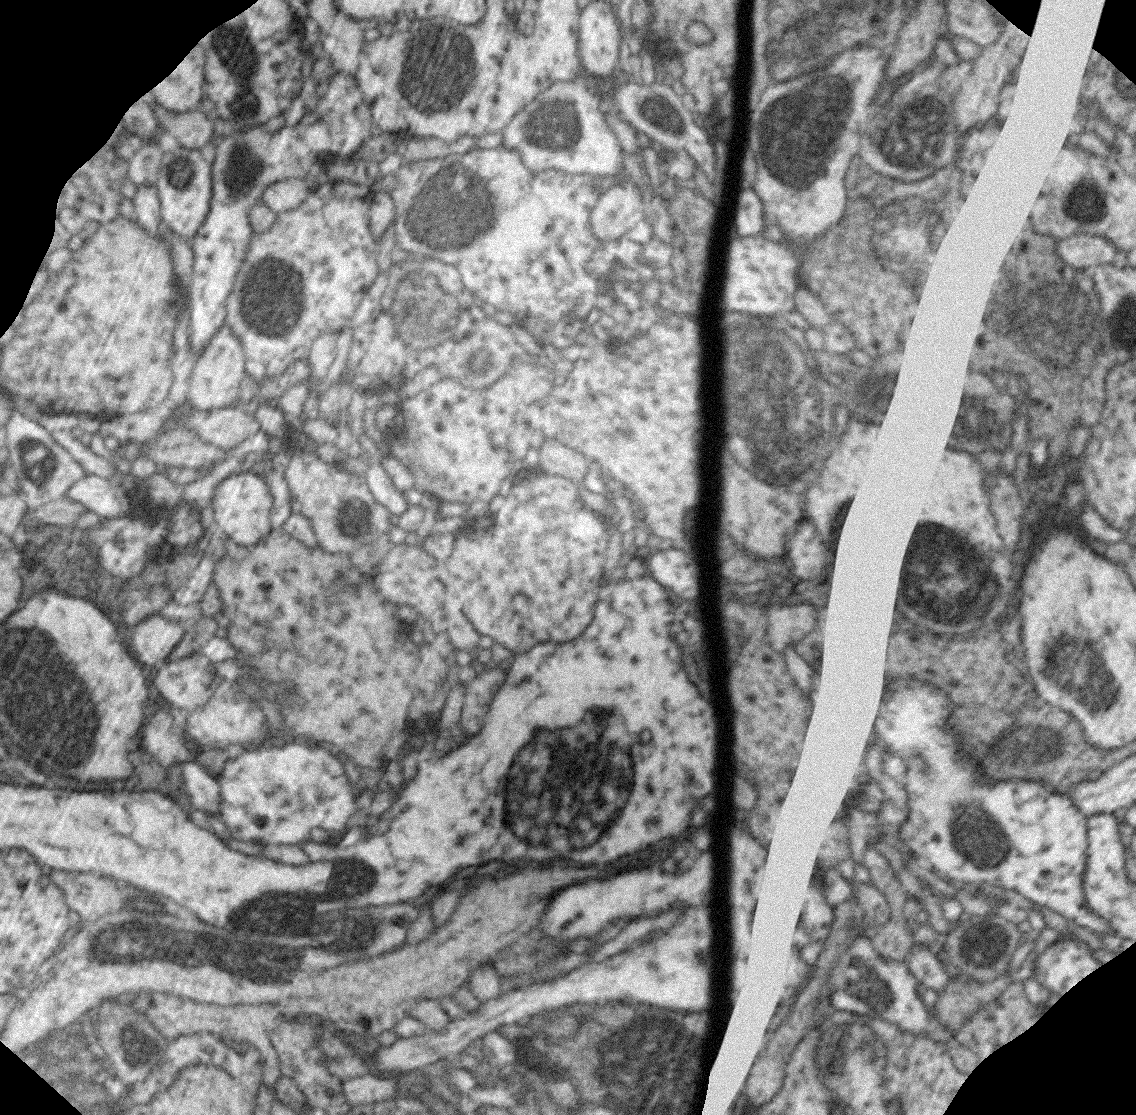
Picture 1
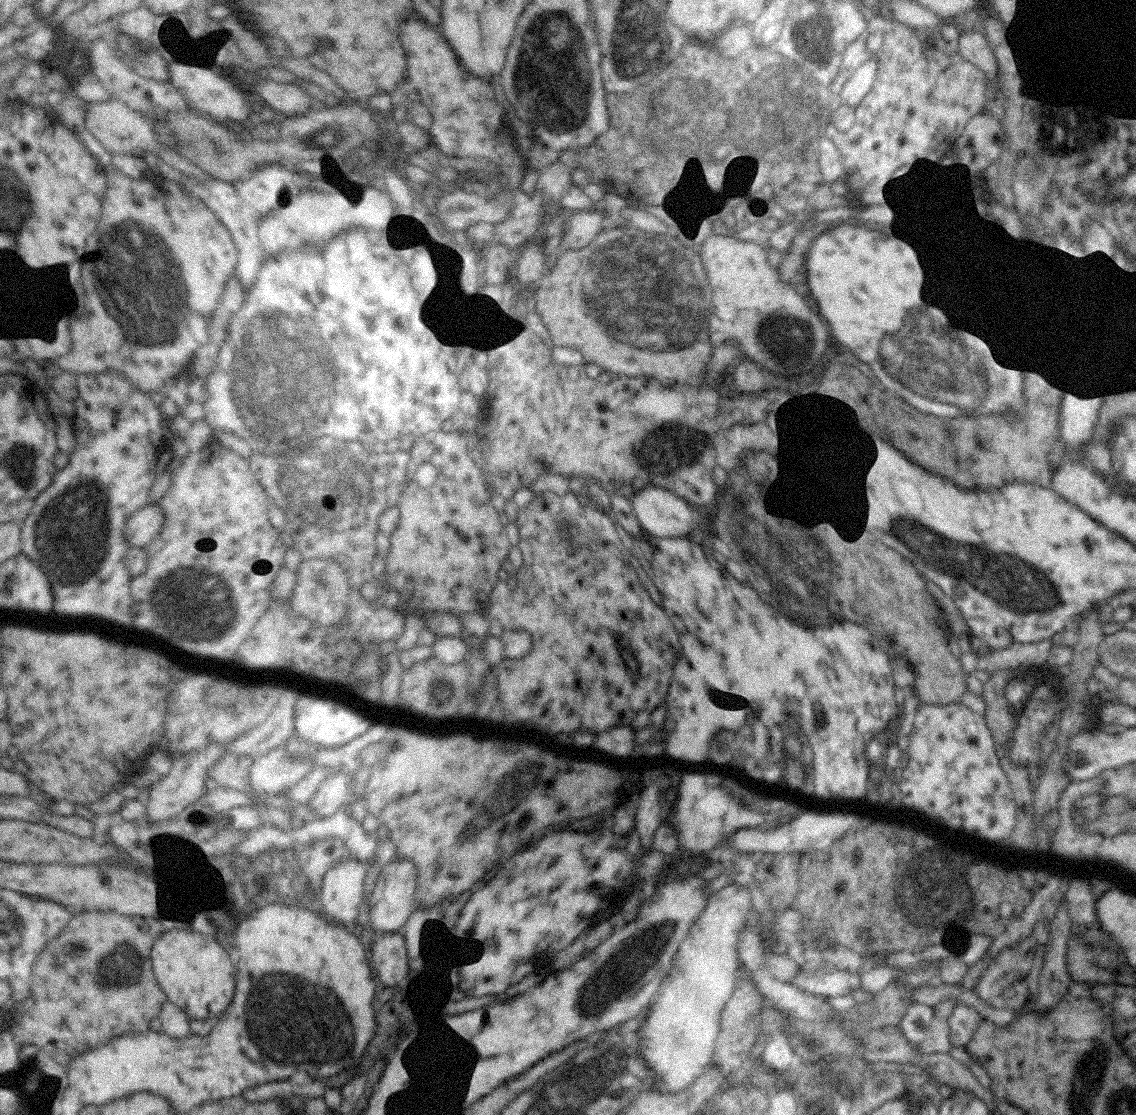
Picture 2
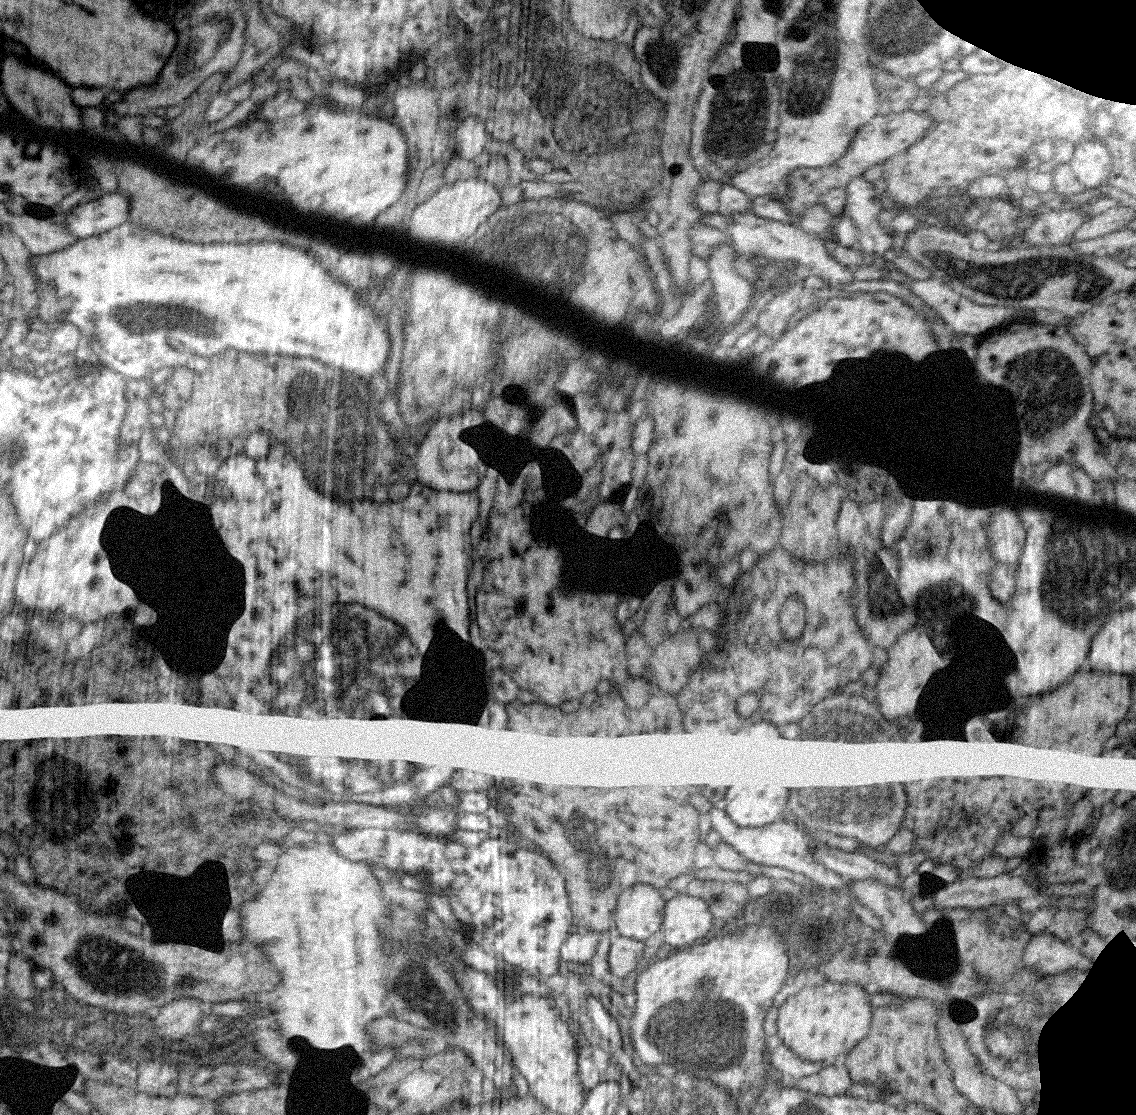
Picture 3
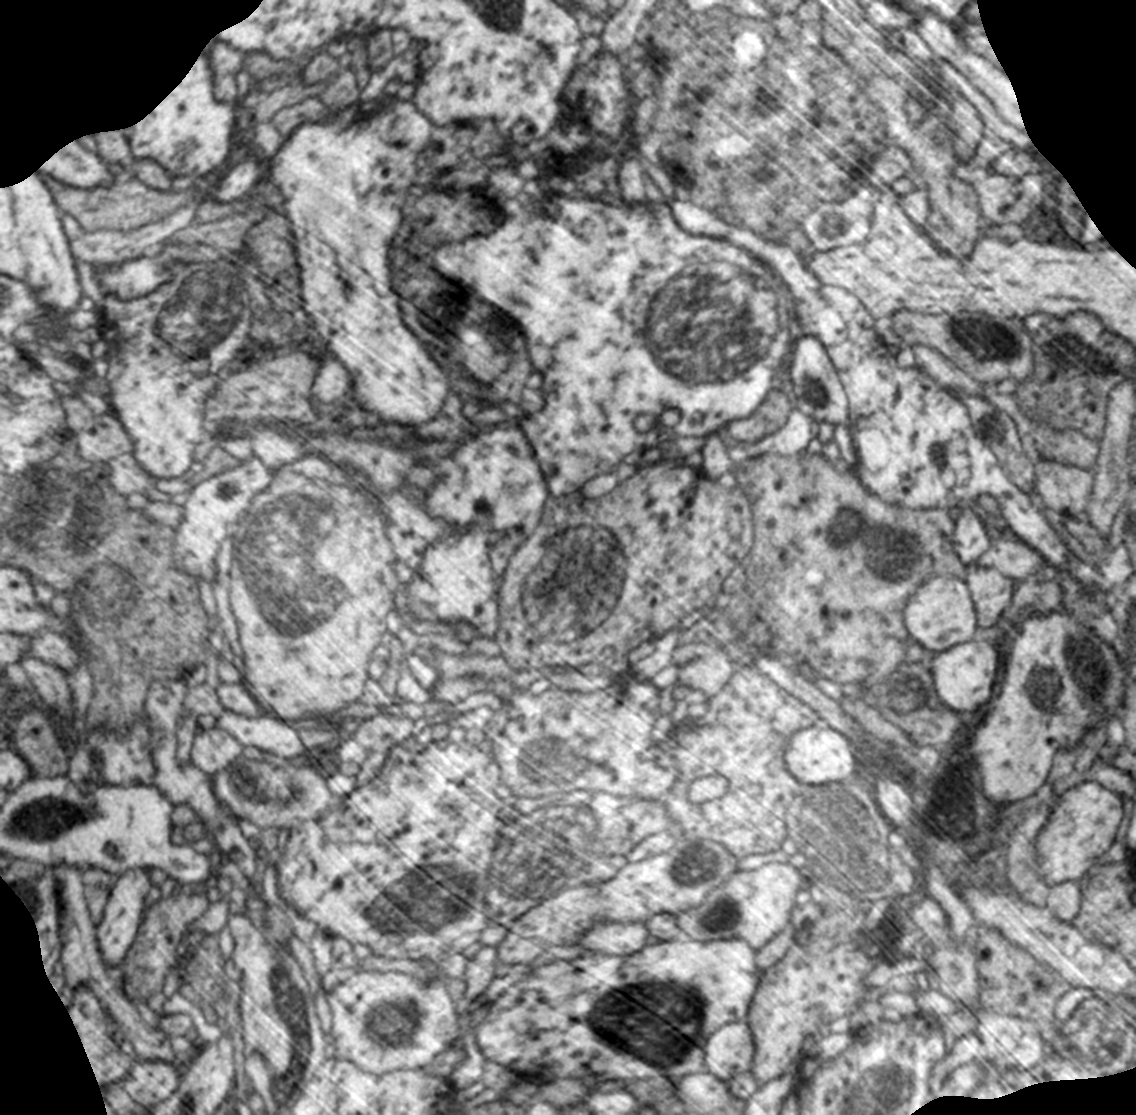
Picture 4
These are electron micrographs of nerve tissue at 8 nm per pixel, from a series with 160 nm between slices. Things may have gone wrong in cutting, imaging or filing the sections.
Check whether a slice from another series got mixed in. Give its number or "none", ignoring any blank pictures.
none

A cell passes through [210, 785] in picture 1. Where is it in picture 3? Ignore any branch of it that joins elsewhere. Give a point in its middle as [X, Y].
[578, 948]

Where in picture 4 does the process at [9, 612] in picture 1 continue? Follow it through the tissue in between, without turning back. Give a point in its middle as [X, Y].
[1079, 832]

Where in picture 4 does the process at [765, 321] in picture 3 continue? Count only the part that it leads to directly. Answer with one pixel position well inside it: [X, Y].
[271, 791]

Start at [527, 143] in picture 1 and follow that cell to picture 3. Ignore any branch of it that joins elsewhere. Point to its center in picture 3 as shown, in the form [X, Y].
[778, 242]

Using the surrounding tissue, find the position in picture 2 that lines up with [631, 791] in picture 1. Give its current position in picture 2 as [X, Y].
[809, 760]

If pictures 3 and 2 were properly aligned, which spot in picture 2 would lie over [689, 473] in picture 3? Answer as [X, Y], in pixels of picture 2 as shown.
[457, 550]

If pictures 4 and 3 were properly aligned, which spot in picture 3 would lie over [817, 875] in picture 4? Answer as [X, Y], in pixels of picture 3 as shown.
[899, 726]

